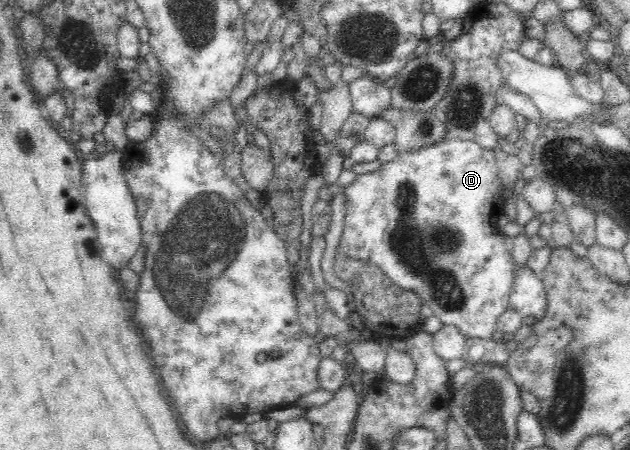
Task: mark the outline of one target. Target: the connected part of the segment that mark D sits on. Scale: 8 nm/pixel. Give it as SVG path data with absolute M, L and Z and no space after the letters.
M446 133L440 141L424 146L418 150L398 152L398 155L388 163L369 173L357 175L351 183L343 187L336 186L335 192L344 195L344 224L342 235L336 247L336 256L344 256L354 260L370 262L378 266L382 273L390 278L392 283L400 286L404 291L417 294L423 304L427 305L435 317L444 324L454 325L465 338L478 338L490 341L497 331L499 315L509 307L509 297L512 282L514 281L515 259L512 255L514 238L506 235L497 225L498 217L504 213L504 196L502 196L503 181L492 150L484 149L475 141L460 139Z

